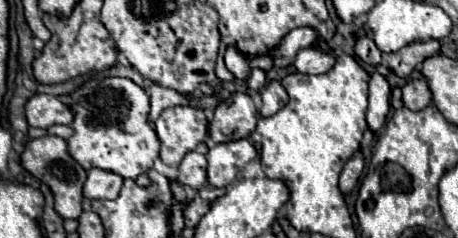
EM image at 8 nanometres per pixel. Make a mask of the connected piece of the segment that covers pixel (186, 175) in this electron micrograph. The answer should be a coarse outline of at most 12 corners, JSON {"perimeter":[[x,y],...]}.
{"perimeter":[[190,151],[178,167],[178,183],[206,183],[206,157]]}

